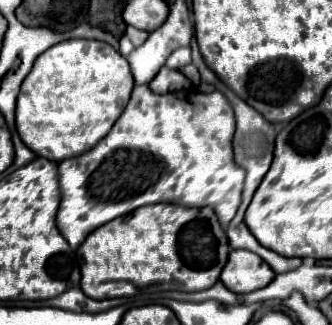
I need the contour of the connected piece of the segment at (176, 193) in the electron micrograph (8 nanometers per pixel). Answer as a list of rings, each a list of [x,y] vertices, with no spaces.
[[[136,85],[131,93],[131,99],[123,111],[123,115],[117,119],[117,123],[113,125],[111,133],[107,137],[103,137],[95,149],[79,155],[79,157],[69,157],[65,161],[59,163],[59,187],[61,187],[61,205],[59,205],[59,213],[57,213],[57,227],[61,231],[61,235],[67,239],[67,243],[73,249],[79,249],[79,245],[83,243],[83,239],[95,231],[97,227],[109,223],[115,217],[127,215],[131,211],[135,211],[137,207],[143,205],[151,205],[151,203],[175,203],[175,205],[183,205],[183,207],[205,207],[211,205],[215,207],[215,213],[219,217],[219,223],[223,227],[227,227],[227,223],[231,223],[231,219],[235,217],[239,205],[241,205],[241,189],[243,189],[243,179],[245,179],[245,171],[233,161],[233,149],[231,149],[231,139],[235,133],[235,115],[231,111],[231,103],[227,103],[227,97],[223,97],[219,91],[213,93],[199,93],[195,89],[183,89],[177,93],[153,93],[149,89],[149,85]]]

